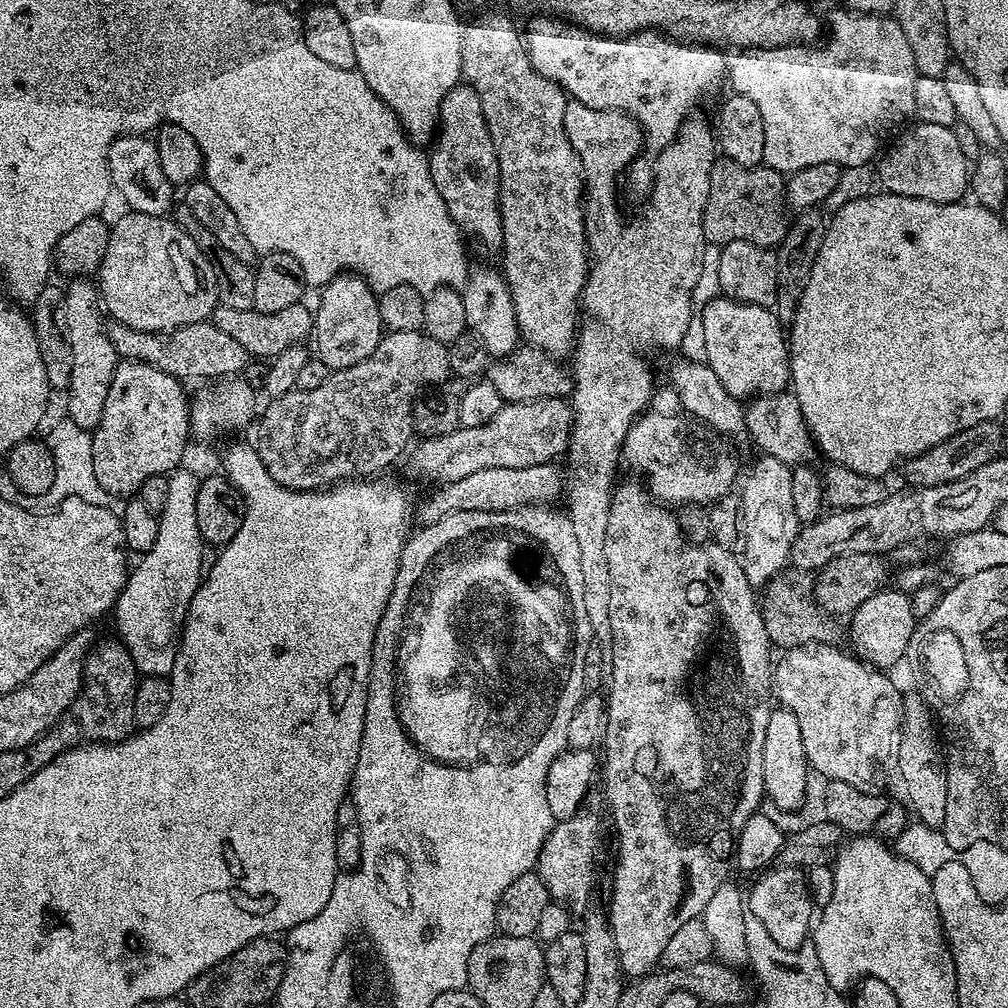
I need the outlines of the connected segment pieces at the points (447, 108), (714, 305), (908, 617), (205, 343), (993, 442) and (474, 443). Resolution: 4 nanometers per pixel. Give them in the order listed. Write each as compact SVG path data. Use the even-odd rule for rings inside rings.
M466 82L452 88L440 103L440 122L431 148L432 152L427 153L428 169L434 178L434 186L438 186L438 194L442 194L442 202L446 202L450 218L465 237L473 236L486 251L499 253L504 246L500 217L500 167L494 154L494 142L490 142L486 118L482 114L482 102L478 102L478 94Z
M715 298L699 313L705 335L705 361L718 374L718 382L737 398L755 397L785 391L792 366L785 325L771 308L743 304L737 300Z
M885 590L874 594L874 598L866 598L866 602L862 602L862 606L858 606L858 610L852 613L850 623L852 625L846 628L846 632L852 635L851 651L861 661L888 670L891 664L905 659L918 617L912 608L912 596L909 593Z
M112 322L107 325L107 330L117 357L149 364L181 382L212 380L215 376L232 378L243 373L250 362L249 354L242 350L242 345L235 338L230 338L230 334L218 330L215 322L182 326L173 332L139 332L130 330L130 326L125 324Z
M996 420L978 422L978 426L970 426L950 438L946 442L938 442L930 450L917 456L909 456L899 465L898 473L904 479L903 483L910 488L937 488L950 482L958 482L978 466L986 466L986 462L994 462L1005 451L1003 446L1003 430Z
M555 396L554 398L546 398L545 400L535 400L534 402L518 402L517 404L505 403L502 410L498 410L498 414L494 414L494 418L490 418L490 422L486 422L483 426L470 426L469 428L456 428L450 434L442 434L441 436L430 436L419 441L420 445L416 449L413 447L412 452L412 468L424 480L436 480L437 485L449 484L450 482L458 482L458 478L466 478L469 474L475 474L478 470L494 470L495 468L529 468L530 466L538 466L539 464L551 464L557 458L565 455L568 439L572 433L572 406L567 399Z

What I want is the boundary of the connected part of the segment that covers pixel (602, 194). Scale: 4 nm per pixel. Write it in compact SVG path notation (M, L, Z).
M569 99L564 111L564 132L580 160L582 184L586 189L582 200L586 243L593 253L599 254L620 237L622 219L616 205L616 183L619 180L621 183L622 173L641 155L644 133L640 125L623 112L594 110L574 99Z

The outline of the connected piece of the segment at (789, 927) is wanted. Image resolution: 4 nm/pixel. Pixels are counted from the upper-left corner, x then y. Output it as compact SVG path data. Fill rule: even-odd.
M773 866L757 880L760 881L753 886L752 893L747 893L746 896L747 911L754 913L762 922L774 942L778 942L778 946L800 948L804 941L809 939L814 927L814 905L808 895L805 873L798 868Z

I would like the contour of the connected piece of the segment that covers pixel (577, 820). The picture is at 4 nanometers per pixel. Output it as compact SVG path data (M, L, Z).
M581 810L576 816L559 821L546 838L534 871L542 878L553 901L584 900L591 894L592 879L596 876L596 855L600 852L599 824L594 813Z

